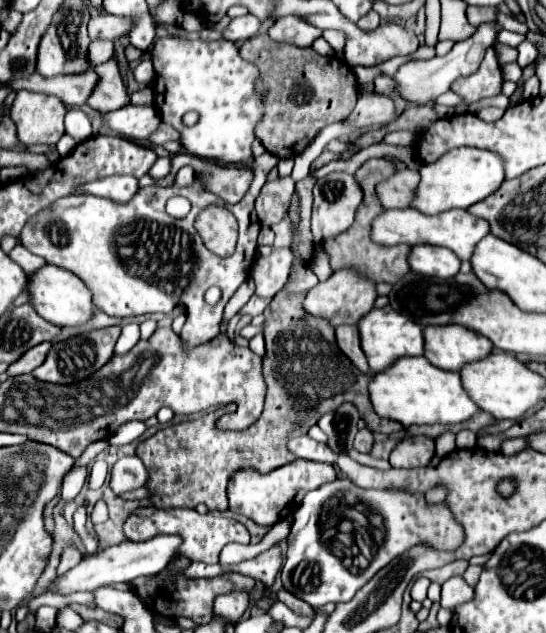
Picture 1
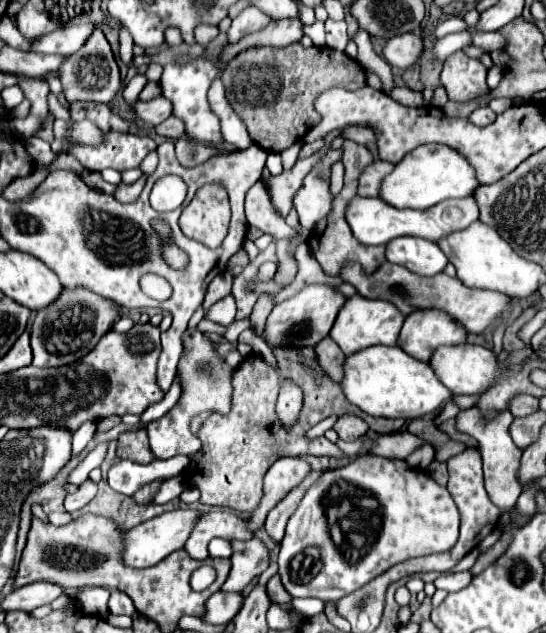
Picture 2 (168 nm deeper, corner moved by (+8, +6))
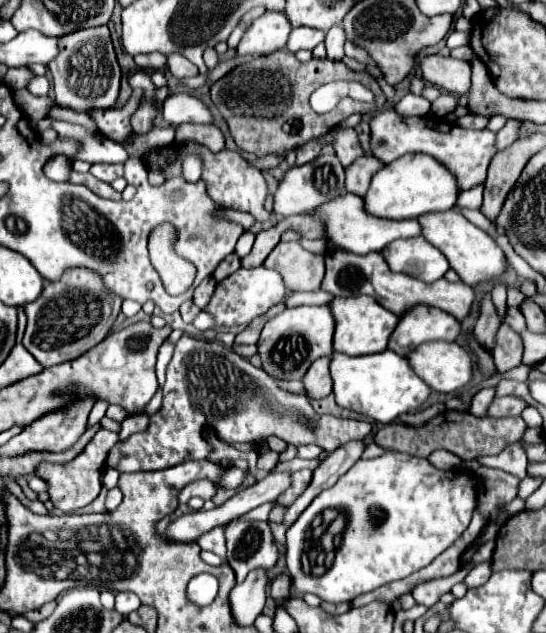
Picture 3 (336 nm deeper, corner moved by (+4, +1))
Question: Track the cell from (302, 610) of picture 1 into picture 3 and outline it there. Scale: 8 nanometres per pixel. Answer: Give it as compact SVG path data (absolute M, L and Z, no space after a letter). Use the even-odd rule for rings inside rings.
M280 574L272 580L270 596L274 598L274 602L282 602L284 598L290 596L290 576L288 574Z

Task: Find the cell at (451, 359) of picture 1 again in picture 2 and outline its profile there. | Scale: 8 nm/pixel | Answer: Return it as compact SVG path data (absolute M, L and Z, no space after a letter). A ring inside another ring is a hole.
M428 309L412 311L404 317L398 347L420 361L428 361L440 345L458 345L466 341L466 331L448 313Z

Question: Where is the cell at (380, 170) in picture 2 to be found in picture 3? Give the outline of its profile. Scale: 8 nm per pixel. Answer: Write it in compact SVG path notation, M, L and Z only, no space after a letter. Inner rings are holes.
M362 156L358 158L348 170L346 170L346 190L356 194L356 196L366 196L372 176L384 168L384 164L380 160L376 160L374 156Z

